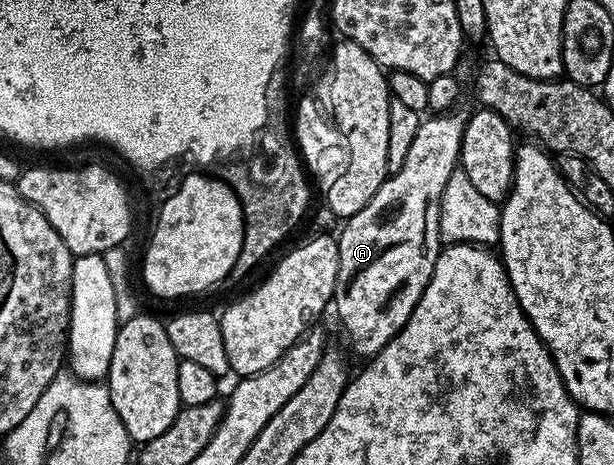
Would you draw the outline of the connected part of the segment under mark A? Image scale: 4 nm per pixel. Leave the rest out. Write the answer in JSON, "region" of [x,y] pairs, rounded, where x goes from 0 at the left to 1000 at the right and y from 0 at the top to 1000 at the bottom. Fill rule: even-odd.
{"region":[[[743,239],[705,243],[687,254],[682,286],[676,286],[676,303],[656,344],[656,363],[638,370],[604,424],[604,432],[598,432],[598,441],[591,441],[585,458],[560,473],[562,490],[557,492],[555,505],[547,508],[552,587],[546,604],[539,660],[541,667],[549,667],[549,686],[581,763],[616,763],[650,718],[656,699],[663,699],[682,639],[689,639],[689,622],[695,622],[699,598],[708,578],[708,561],[718,548],[718,426],[721,406],[728,406],[735,372],[748,359],[754,277],[761,254],[759,241]]]}

